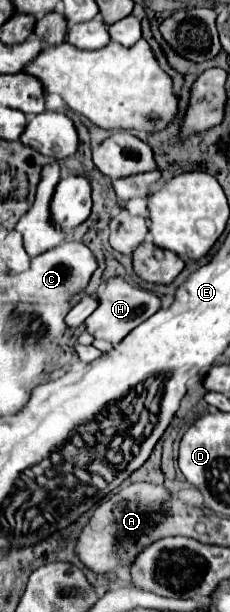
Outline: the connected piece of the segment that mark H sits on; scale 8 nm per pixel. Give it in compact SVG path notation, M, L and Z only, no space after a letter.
M122 276L108 278L102 286L98 286L98 290L92 296L96 296L98 308L84 320L84 328L94 338L108 340L112 344L120 342L132 328L142 324L146 318L150 318L152 312L156 312L160 308L160 300L158 300L156 294L130 286Z

